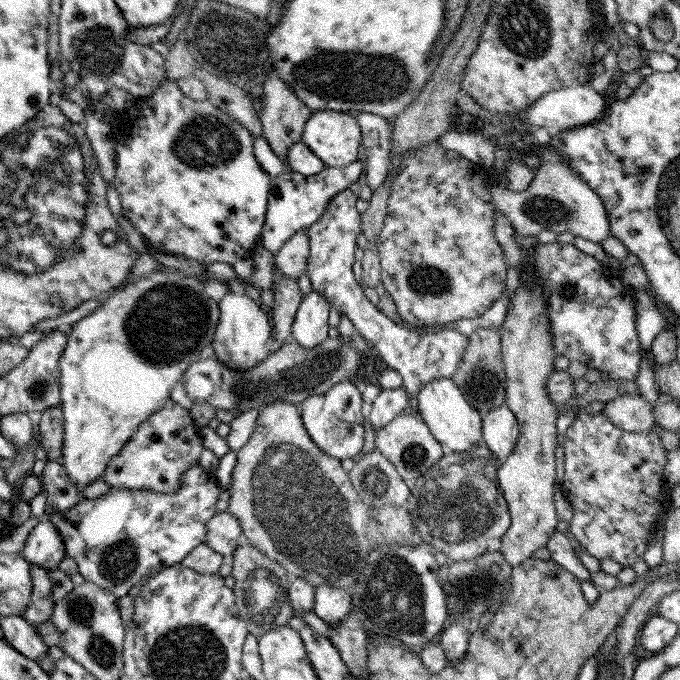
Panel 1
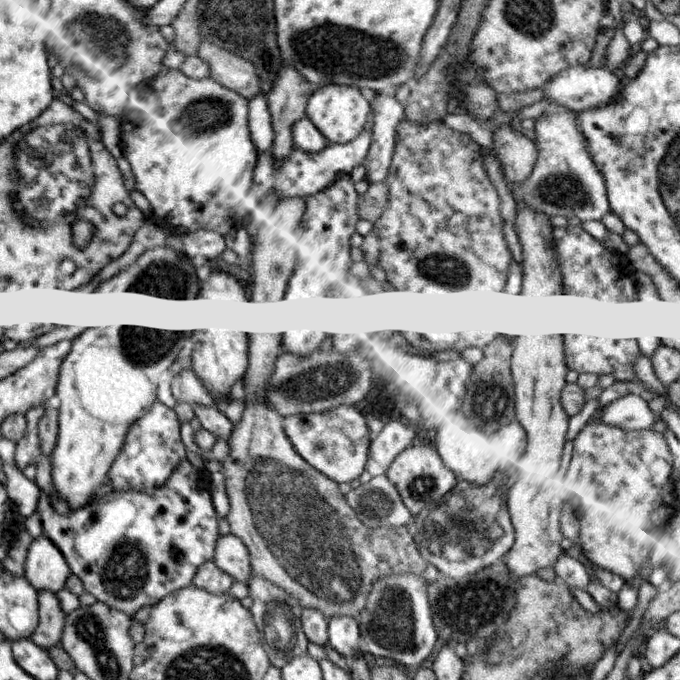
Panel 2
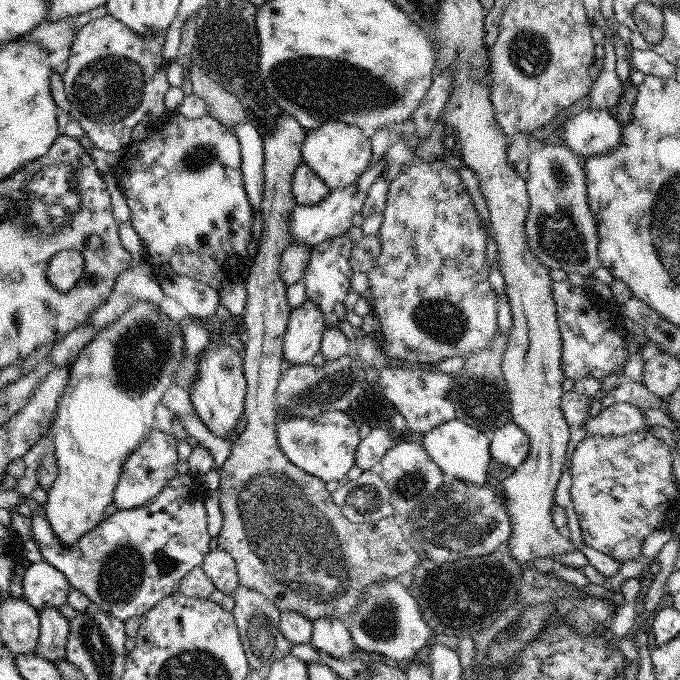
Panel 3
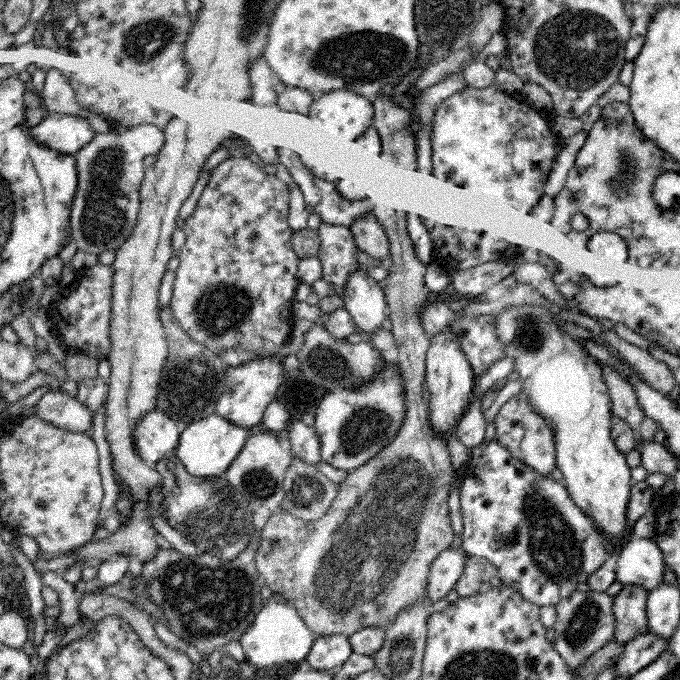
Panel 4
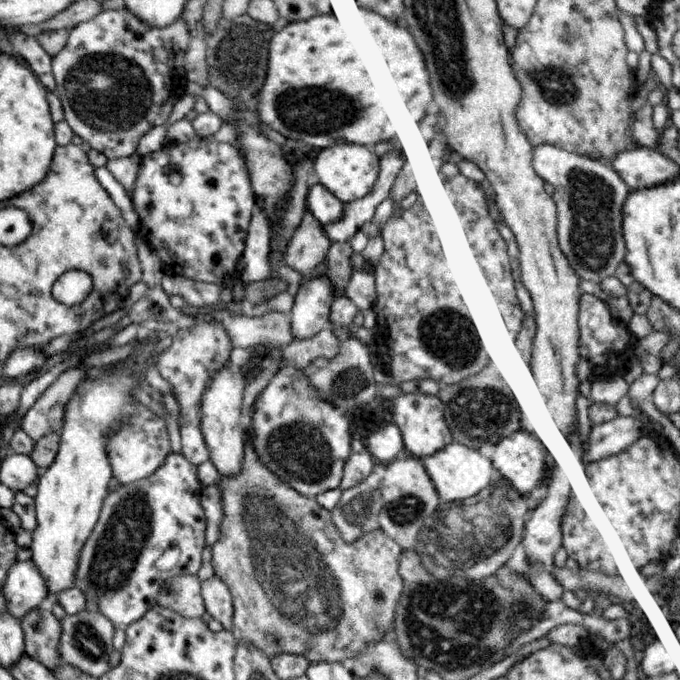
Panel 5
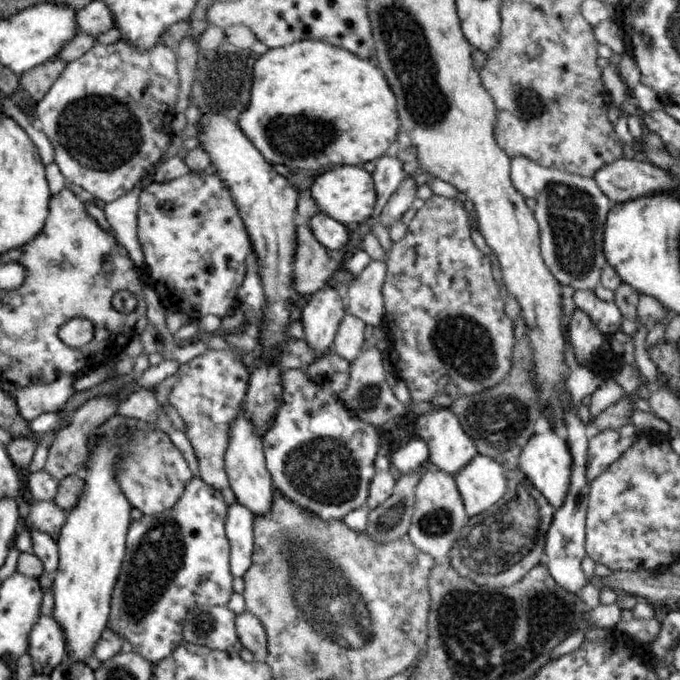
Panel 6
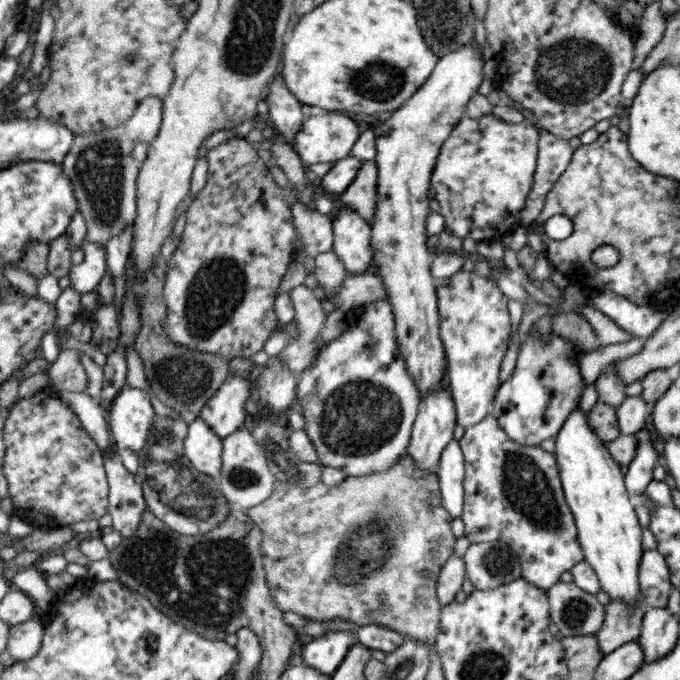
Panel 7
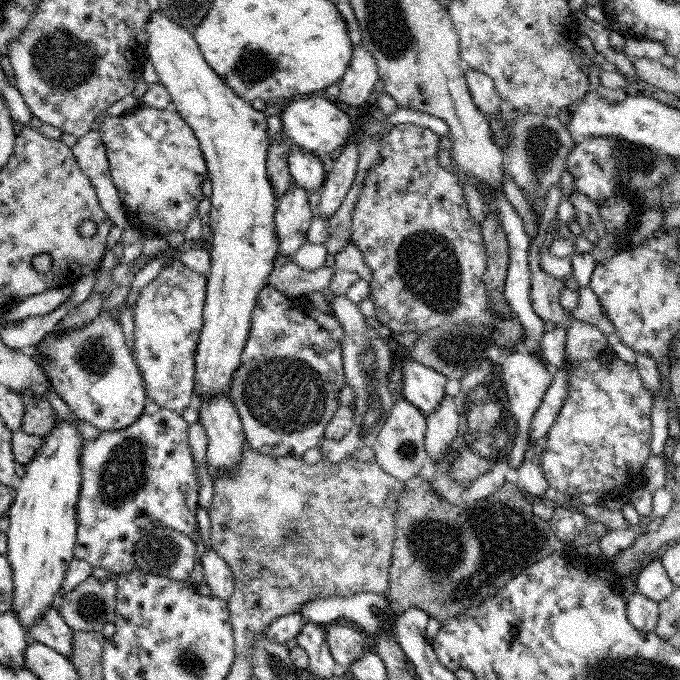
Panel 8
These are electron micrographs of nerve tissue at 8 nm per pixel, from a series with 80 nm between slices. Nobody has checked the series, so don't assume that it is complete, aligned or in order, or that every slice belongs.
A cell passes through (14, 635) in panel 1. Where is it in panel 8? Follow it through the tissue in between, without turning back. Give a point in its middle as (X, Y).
(56, 669)

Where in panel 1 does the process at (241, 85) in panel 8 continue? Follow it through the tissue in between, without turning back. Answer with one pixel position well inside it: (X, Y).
(350, 42)

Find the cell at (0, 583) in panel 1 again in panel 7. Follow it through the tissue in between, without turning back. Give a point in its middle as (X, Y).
(656, 637)

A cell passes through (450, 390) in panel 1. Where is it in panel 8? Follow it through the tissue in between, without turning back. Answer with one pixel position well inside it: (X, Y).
(442, 428)

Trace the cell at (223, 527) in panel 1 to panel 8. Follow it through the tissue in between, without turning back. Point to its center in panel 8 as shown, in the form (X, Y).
(218, 574)

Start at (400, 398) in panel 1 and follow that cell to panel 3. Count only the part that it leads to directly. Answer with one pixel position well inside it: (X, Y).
(371, 451)

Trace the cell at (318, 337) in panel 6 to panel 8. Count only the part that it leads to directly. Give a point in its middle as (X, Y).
(294, 212)

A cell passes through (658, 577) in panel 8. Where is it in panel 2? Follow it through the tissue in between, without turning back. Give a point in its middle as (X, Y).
(661, 647)

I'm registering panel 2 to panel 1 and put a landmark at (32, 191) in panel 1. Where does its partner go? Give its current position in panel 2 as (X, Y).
(45, 170)

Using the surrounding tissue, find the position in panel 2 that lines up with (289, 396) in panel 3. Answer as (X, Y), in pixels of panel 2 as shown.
(291, 381)

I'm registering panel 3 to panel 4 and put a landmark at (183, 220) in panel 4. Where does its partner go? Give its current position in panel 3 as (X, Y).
(484, 233)

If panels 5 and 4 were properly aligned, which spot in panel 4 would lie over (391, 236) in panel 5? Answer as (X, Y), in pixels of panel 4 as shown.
(282, 212)

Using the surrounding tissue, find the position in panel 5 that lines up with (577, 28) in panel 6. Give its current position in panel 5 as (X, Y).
(611, 20)

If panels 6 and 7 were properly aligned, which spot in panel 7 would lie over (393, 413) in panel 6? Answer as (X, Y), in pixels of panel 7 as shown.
(284, 364)

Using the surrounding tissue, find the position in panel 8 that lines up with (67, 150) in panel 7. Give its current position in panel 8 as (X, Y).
(568, 124)

